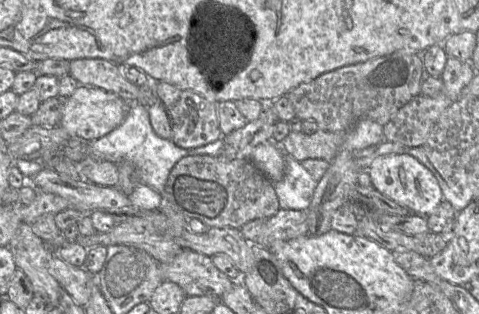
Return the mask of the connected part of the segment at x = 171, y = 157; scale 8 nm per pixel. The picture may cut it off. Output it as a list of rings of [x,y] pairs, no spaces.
[[[131,103],[128,114],[116,129],[99,139],[88,142],[87,146],[90,160],[113,163],[129,161],[134,164],[140,173],[141,184],[128,197],[131,204],[141,210],[161,208],[164,201],[160,193],[164,191],[173,167],[191,152],[191,149],[181,148],[170,139],[159,137],[150,124],[148,108],[139,103]]]

